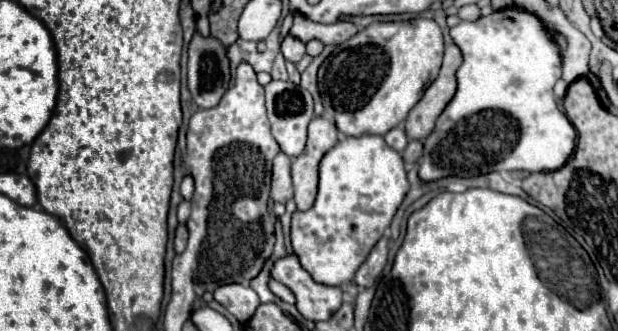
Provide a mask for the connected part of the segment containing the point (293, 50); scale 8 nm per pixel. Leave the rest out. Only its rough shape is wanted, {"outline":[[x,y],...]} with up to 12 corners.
{"outline":[[287,35],[281,53],[287,61],[299,63],[305,45]]}

